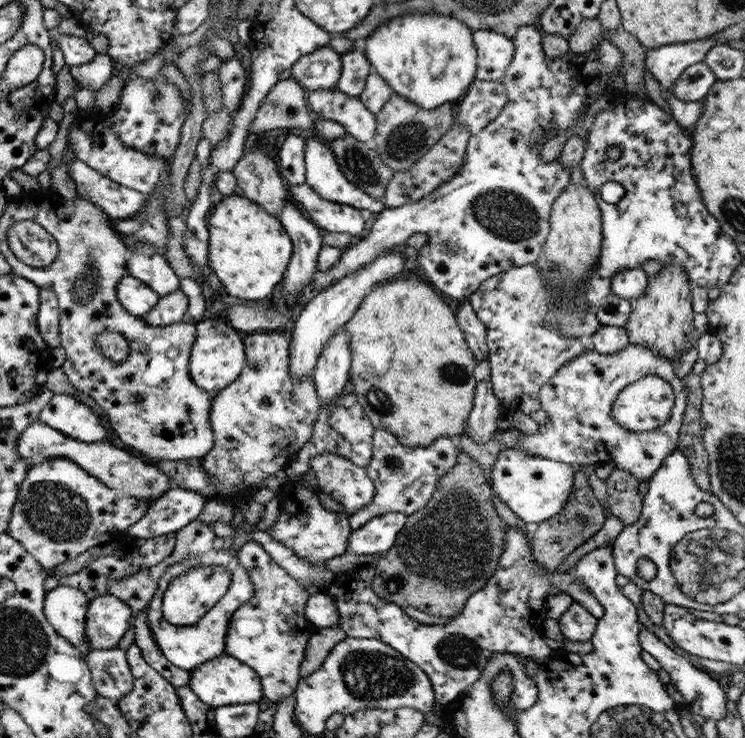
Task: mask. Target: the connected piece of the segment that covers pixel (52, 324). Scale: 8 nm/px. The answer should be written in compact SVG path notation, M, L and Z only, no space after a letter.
M39 290L40 309L37 314L38 330L50 346L61 346L59 335L59 306L54 290Z

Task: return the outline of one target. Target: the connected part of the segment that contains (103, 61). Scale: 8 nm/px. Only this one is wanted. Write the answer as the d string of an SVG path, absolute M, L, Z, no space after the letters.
M108 54L96 55L86 64L71 66L70 74L81 84L94 92L101 90L113 78L114 67Z

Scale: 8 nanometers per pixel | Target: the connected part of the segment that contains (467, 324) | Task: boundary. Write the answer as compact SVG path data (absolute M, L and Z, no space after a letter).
M467 300L461 304L456 318L460 330L464 333L465 341L470 346L476 363L480 366L480 364L485 363L489 353L486 327L475 315L472 305Z

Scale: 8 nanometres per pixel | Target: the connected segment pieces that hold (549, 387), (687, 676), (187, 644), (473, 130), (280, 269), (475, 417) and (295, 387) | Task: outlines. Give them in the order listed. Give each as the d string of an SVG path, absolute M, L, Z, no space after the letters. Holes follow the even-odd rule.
M630 342L624 350L612 355L587 349L576 359L562 365L560 371L542 385L538 397L541 408L548 413L548 422L538 425L537 430L531 433L521 432L523 436L514 449L571 464L575 472L588 464L613 463L631 472L639 482L652 478L653 473L662 466L664 458L676 450L687 401L684 381L676 376L671 360L656 355L649 346ZM648 374L664 378L672 385L675 403L671 415L662 426L648 432L626 430L614 420L612 405L625 386Z
M642 624L639 630L639 639L643 650L646 650L648 654L654 656L654 658L658 660L658 664L660 664L661 668L668 672L671 683L674 684L678 692L680 692L684 703L689 705L692 712L704 718L711 718L716 722L720 722L720 718L724 718L724 716L728 714L728 710L726 709L728 699L725 696L721 681L709 676L710 674L707 671L702 670L686 657L677 654Z
M231 549L209 550L206 554L195 554L194 556L190 554L188 558L181 560L178 564L173 564L164 575L161 575L155 596L153 596L147 608L147 621L150 624L152 636L158 648L163 652L163 655L178 668L191 671L198 666L202 666L207 660L217 659L219 656L226 654L224 649L225 638L228 632L228 625L230 624L230 617L234 614L235 610L240 608L241 604L248 602L254 595L255 584L252 584L250 573L239 563L236 555L232 554ZM216 565L223 566L230 571L231 586L228 587L226 594L196 624L192 626L176 626L170 624L164 618L162 612L164 593L168 586L170 586L170 583L179 574L184 574L187 570L195 566Z
M475 79L462 102L456 104L456 121L468 125L471 136L475 135L500 114L506 103L507 92L501 80Z
M238 191L234 195L224 196L218 205L214 205L208 217L207 228L209 232L209 266L218 276L228 295L246 301L258 301L272 293L276 285L283 280L288 264L294 257L294 242L280 220L275 216L270 216L266 208L262 208L254 200L242 196Z
M490 379L477 381L473 409L466 422L466 433L476 443L486 443L498 428L498 416L503 411L492 390Z
M248 333L245 340L246 367L243 373L222 391L214 394L211 406L211 425L215 431L215 446L198 458L203 470L211 477L210 497L228 496L232 486L241 484L243 496L252 497L252 491L262 486L278 470L283 470L293 456L307 444L312 436L313 424L319 415L319 396L312 376L299 380L291 376L291 334Z

